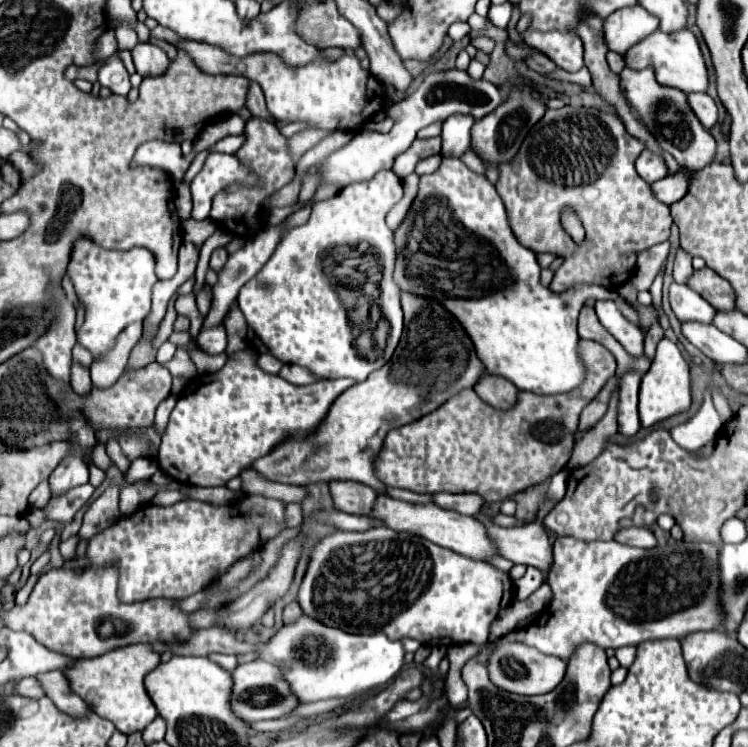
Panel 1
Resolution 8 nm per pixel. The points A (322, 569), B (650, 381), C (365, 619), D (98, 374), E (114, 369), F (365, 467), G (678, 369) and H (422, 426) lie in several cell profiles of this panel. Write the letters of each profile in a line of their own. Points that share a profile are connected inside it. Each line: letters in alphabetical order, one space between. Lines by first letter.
A C
B G
D E
F
H

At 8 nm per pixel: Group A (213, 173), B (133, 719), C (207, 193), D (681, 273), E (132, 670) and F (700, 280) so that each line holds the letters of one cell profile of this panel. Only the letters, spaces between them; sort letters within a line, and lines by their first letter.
A C
B E
D
F

